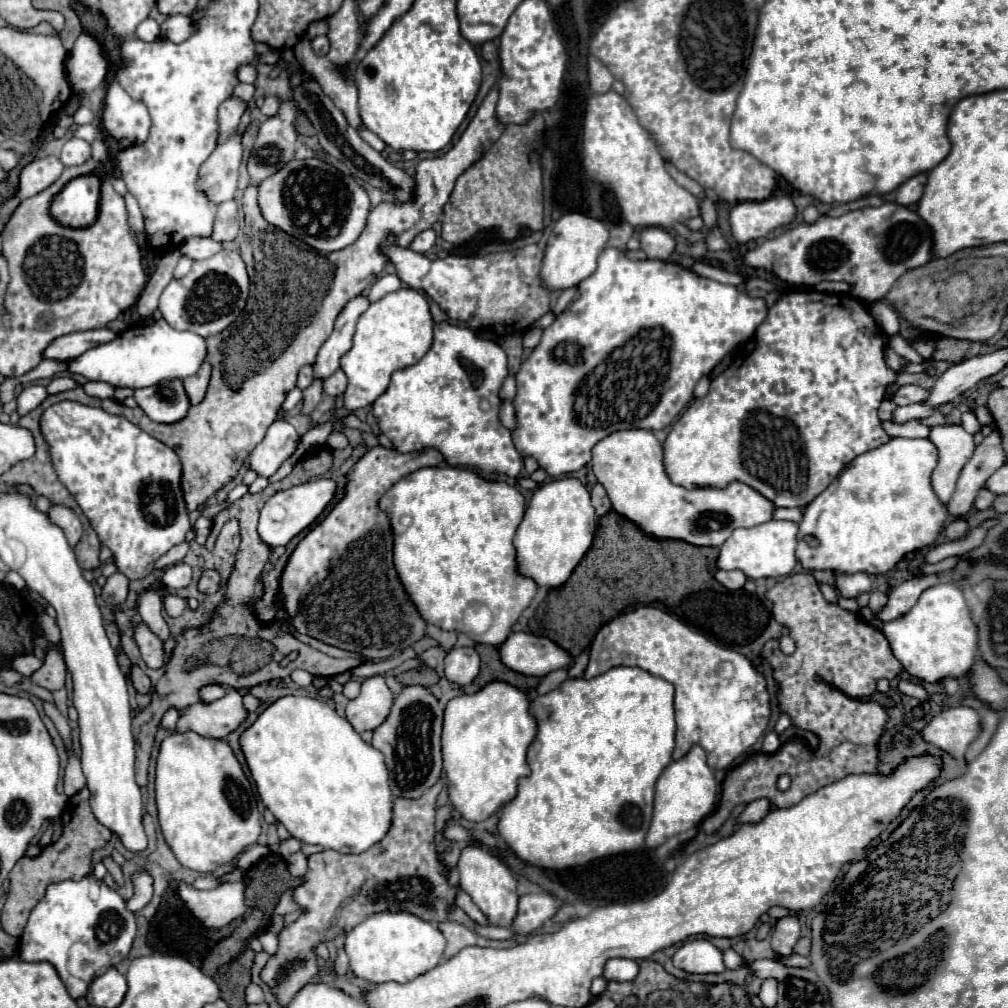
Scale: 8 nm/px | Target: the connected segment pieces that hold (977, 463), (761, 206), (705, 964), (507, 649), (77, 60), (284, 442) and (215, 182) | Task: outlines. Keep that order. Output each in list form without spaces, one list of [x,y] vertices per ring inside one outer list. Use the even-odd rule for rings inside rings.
[[[994,431],[976,447],[972,459],[964,465],[956,491],[946,505],[948,513],[954,519],[964,517],[972,509],[974,497],[984,487],[986,479],[1004,463],[1006,463],[1006,455],[1002,449],[1002,439],[1000,439],[998,431]]]
[[[776,195],[766,201],[744,201],[730,211],[732,235],[738,243],[766,237],[780,225],[788,225],[796,215],[790,197]]]
[[[694,939],[684,943],[672,957],[674,967],[686,973],[724,973],[722,951],[706,939]]]
[[[512,633],[500,647],[500,657],[506,667],[522,675],[544,677],[556,669],[570,669],[574,659],[568,651],[546,637],[530,633]]]
[[[86,31],[76,39],[74,49],[66,59],[66,73],[72,89],[76,93],[90,93],[102,85],[108,71],[108,59],[100,43],[92,39]]]
[[[276,419],[268,427],[266,437],[250,453],[250,469],[254,469],[262,477],[274,475],[280,465],[294,455],[298,443],[300,435],[296,433],[296,429],[286,419]]]
[[[236,131],[224,143],[218,143],[200,169],[198,187],[212,201],[228,201],[234,197],[238,181],[238,165],[242,159],[242,133]]]

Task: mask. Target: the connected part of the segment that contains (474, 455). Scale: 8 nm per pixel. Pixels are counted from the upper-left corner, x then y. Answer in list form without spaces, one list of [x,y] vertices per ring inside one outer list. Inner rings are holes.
[[[436,323],[434,343],[430,351],[412,367],[404,367],[392,373],[390,387],[384,395],[374,401],[374,417],[380,431],[396,445],[396,451],[410,453],[428,447],[438,449],[446,463],[452,467],[478,467],[482,473],[500,473],[506,477],[518,477],[522,469],[522,457],[514,449],[510,431],[500,425],[498,391],[508,375],[508,357],[504,349],[488,339],[480,339],[468,327],[458,327],[450,323]],[[480,401],[488,401],[488,409],[480,409]]]

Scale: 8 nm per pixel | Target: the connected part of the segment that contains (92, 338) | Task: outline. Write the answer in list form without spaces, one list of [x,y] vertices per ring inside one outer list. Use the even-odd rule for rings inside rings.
[[[108,327],[70,333],[70,335],[64,335],[64,337],[58,337],[56,341],[52,341],[50,347],[46,349],[44,357],[58,359],[58,361],[68,361],[70,357],[80,357],[86,349],[108,343],[114,337],[116,337],[116,333],[112,329],[108,329]]]

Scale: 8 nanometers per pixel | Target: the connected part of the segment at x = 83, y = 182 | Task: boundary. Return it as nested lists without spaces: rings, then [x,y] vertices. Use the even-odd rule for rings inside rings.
[[[106,169],[96,173],[80,175],[72,179],[50,203],[52,217],[66,227],[84,229],[90,227],[98,217],[100,185],[106,175]]]

